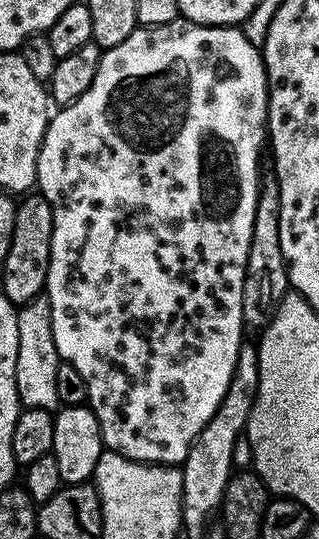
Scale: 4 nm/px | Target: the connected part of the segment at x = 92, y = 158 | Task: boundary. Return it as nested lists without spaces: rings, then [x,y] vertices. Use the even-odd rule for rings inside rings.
[[[183,18],[166,22],[166,26],[137,26],[126,42],[103,49],[94,82],[73,104],[65,104],[59,111],[48,121],[36,175],[39,195],[50,202],[52,211],[46,295],[52,311],[54,346],[58,346],[61,361],[82,374],[88,391],[86,404],[98,418],[107,451],[140,464],[183,465],[194,438],[210,422],[230,386],[238,350],[246,335],[242,290],[262,179],[260,151],[266,148],[268,122],[268,75],[261,49],[254,47],[236,26],[194,24]]]

